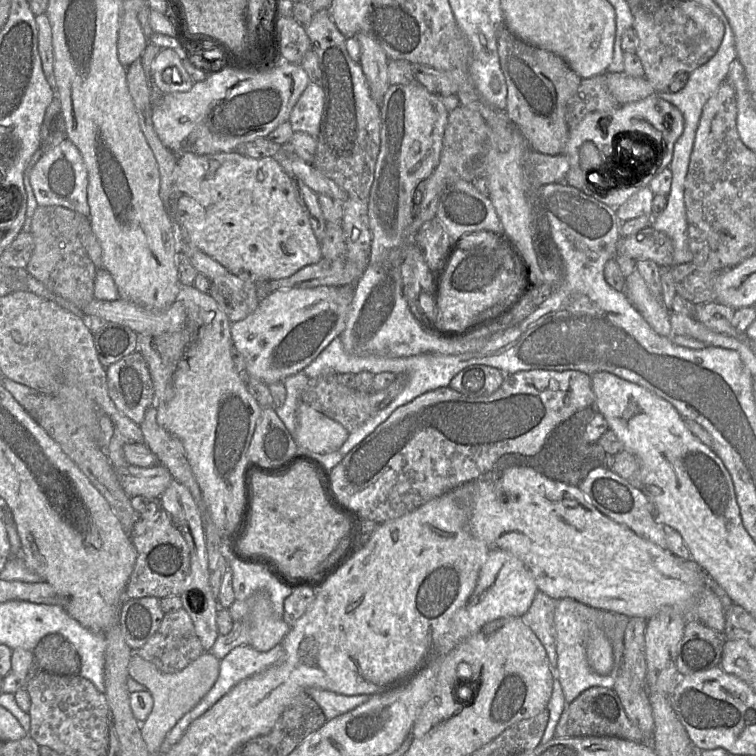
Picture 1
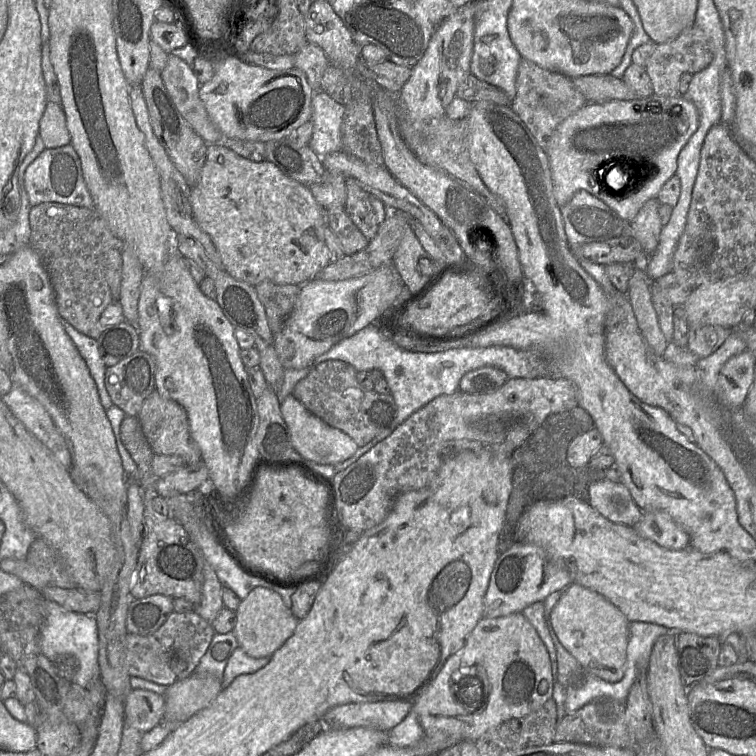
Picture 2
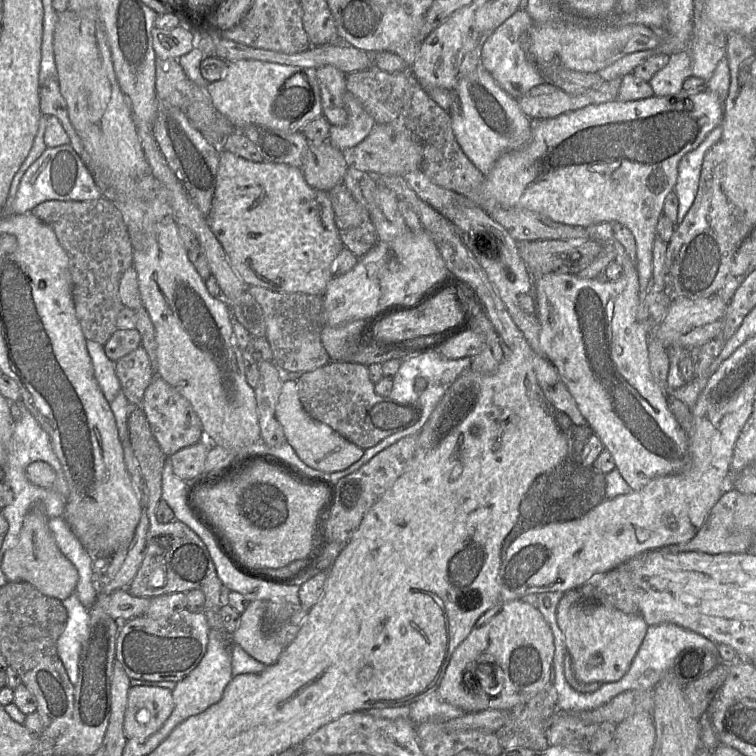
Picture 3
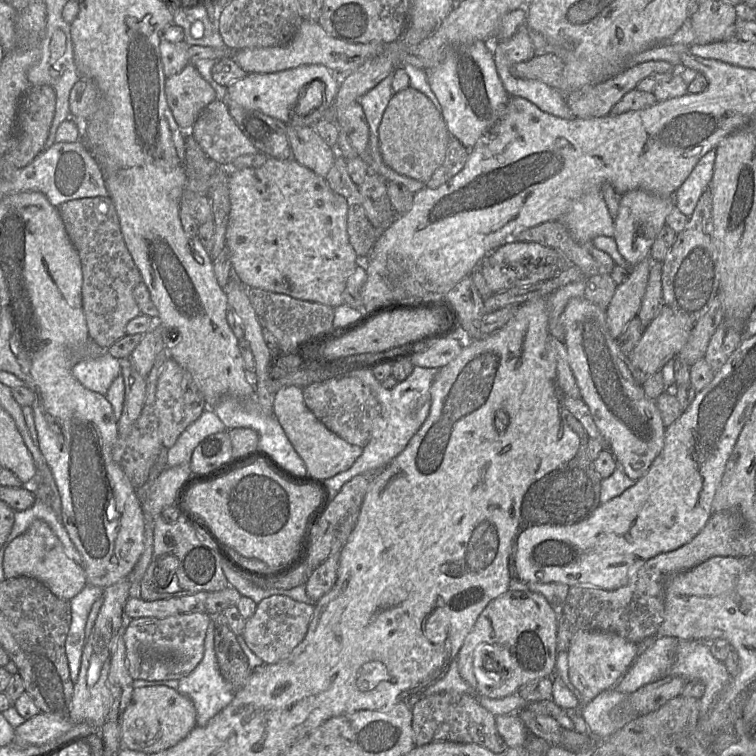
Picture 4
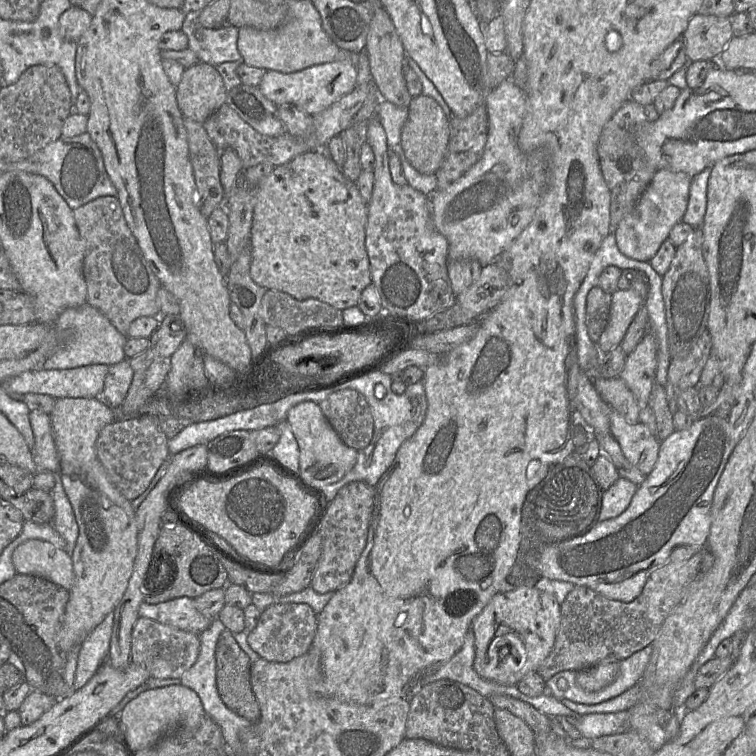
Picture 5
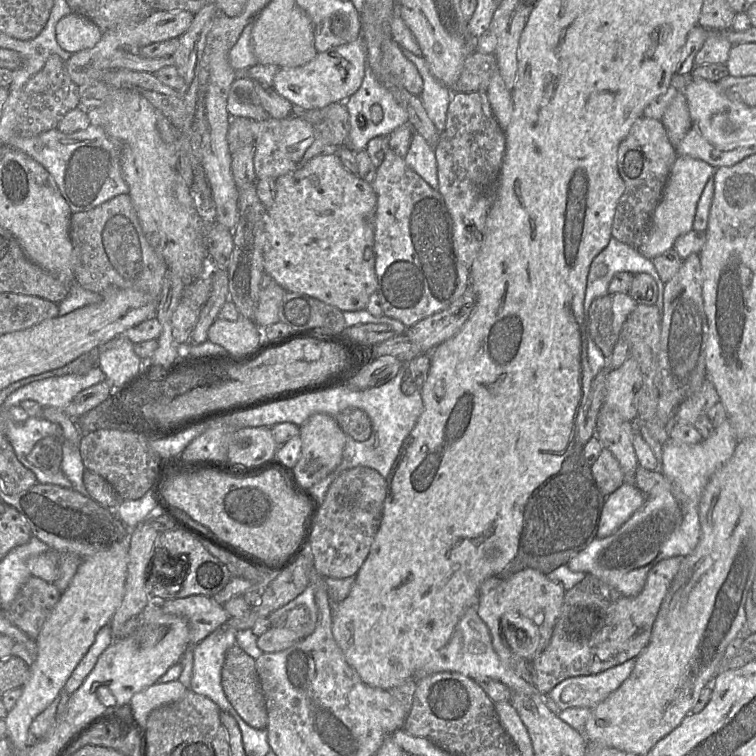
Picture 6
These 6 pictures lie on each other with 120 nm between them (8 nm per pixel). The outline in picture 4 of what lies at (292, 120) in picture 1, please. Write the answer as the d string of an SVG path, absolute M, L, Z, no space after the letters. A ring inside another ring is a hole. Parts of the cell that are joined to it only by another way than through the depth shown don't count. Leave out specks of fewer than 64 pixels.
M393 72L358 100L359 104L363 108L369 127L368 149L370 152L370 169L371 172L376 172L385 177L387 181L400 183L406 186L412 193L417 193L425 188L425 183L390 170L383 162L380 154L378 127L383 113L394 94L392 81Z

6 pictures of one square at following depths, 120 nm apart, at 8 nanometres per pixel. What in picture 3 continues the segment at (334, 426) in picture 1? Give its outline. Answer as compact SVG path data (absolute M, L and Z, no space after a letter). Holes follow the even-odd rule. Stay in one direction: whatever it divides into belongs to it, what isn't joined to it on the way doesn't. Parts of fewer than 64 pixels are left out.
M297 381L283 382L275 408L275 418L283 428L286 441L309 467L326 473L344 470L358 461L364 450L348 441L329 425L313 419L304 409L298 394Z

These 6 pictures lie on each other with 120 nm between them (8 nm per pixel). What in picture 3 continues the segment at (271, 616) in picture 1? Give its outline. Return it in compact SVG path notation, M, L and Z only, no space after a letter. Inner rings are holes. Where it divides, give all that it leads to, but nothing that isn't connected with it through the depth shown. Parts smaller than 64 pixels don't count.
M251 601L240 615L240 624L232 634L232 642L241 646L252 658L266 666L274 664L284 646L264 633L263 617L267 601Z

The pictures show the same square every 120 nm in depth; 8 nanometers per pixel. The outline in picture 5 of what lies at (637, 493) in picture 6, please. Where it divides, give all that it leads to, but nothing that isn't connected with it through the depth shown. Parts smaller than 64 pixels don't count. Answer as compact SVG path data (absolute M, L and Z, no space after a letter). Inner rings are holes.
M619 477L607 490L603 491L598 521L615 518L623 513L629 506L637 488L635 483Z

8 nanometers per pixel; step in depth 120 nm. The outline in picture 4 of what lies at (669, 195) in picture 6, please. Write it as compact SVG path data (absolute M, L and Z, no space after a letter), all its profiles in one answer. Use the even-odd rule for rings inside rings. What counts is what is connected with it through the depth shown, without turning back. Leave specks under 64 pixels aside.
M632 190L620 197L618 214L614 219L614 238L619 253L631 267L650 258L652 245L675 206L673 197L664 198L645 190Z

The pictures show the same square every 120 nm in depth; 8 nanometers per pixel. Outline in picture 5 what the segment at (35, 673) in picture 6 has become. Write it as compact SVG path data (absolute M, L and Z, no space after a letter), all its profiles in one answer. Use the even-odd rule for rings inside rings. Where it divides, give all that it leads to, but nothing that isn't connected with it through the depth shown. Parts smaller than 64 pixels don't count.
M102 398L56 399L49 415L54 443L59 459L58 477L71 504L78 526L78 537L71 554L74 585L69 590L69 600L57 635L59 650L66 656L75 647L80 647L88 634L98 626L123 597L132 575L138 549L136 510L111 483L96 454L96 440L100 431L117 418L117 412Z

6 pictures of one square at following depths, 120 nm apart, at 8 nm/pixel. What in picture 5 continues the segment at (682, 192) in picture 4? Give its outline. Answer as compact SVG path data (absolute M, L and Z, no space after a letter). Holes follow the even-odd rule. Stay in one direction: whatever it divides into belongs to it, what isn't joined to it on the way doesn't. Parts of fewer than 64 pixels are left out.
M706 167L691 179L689 201L682 221L694 228L701 227L704 221L707 209L708 184L712 167Z

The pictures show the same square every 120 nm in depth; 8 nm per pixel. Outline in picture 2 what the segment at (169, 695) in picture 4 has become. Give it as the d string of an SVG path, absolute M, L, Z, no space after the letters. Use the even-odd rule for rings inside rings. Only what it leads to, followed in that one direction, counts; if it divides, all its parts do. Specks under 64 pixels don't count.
M132 689L125 699L124 722L146 733L163 719L165 699L150 690Z

